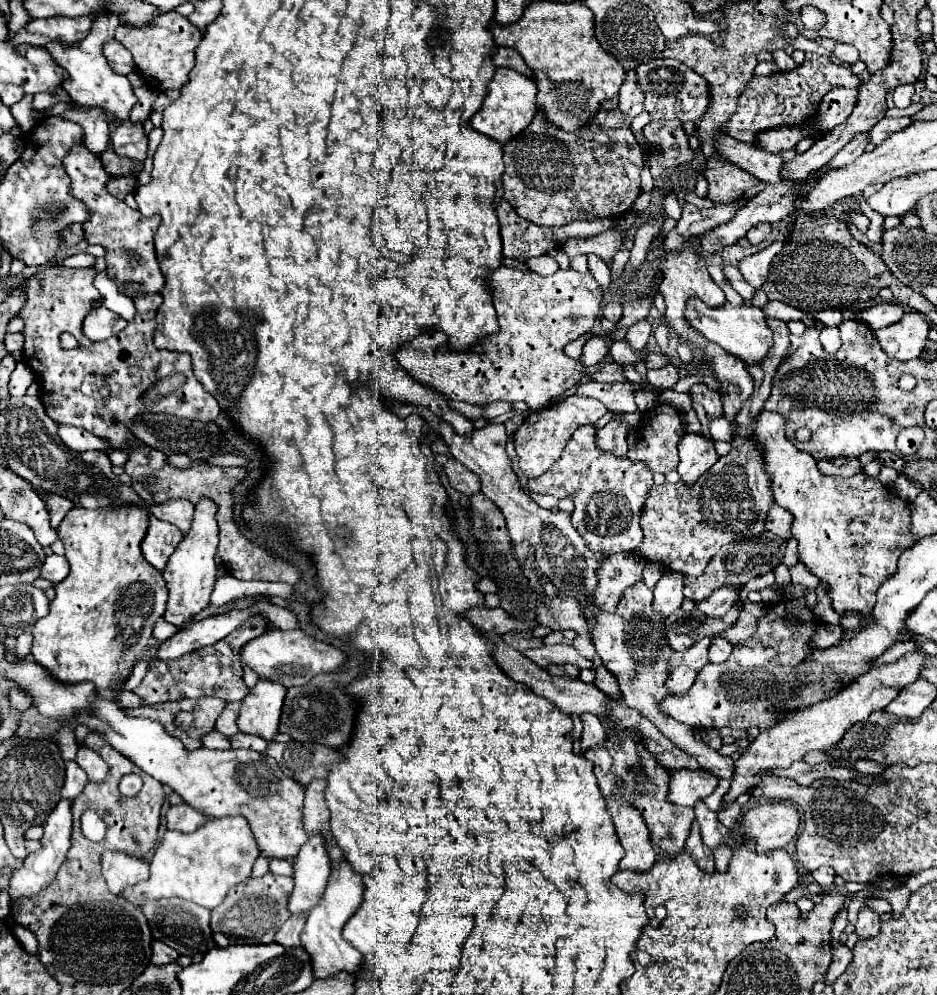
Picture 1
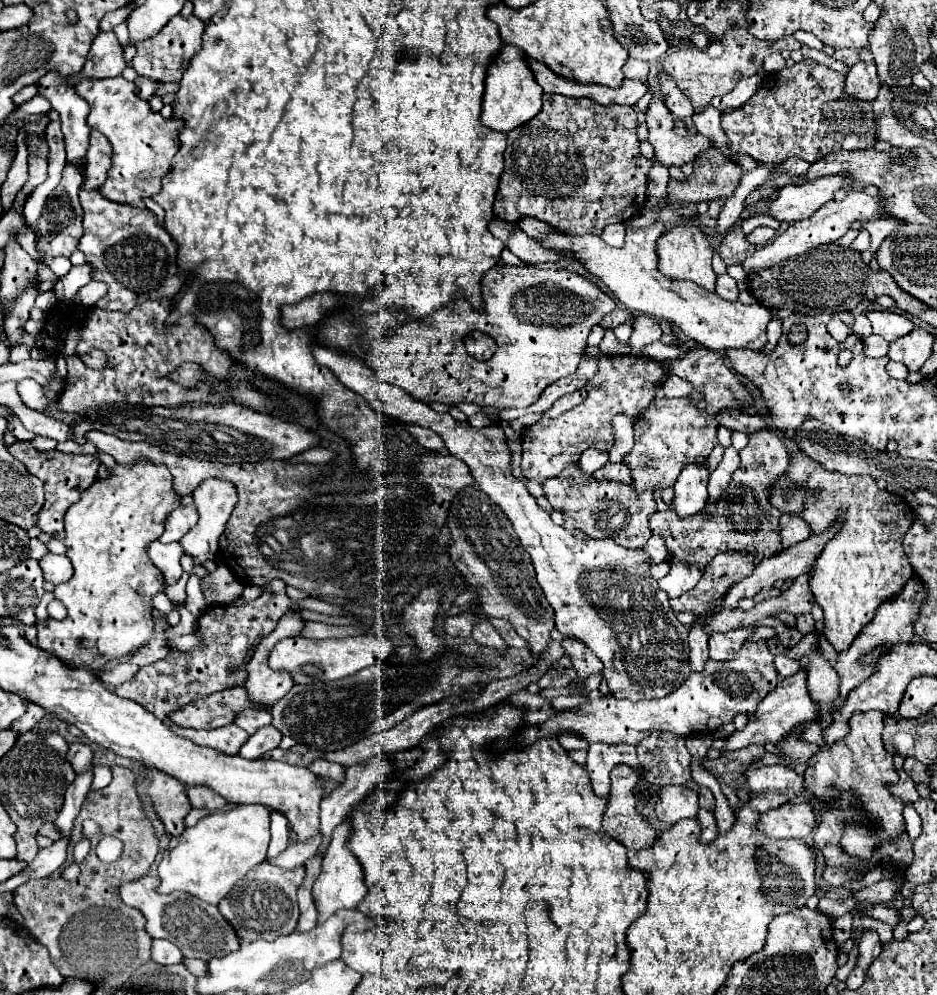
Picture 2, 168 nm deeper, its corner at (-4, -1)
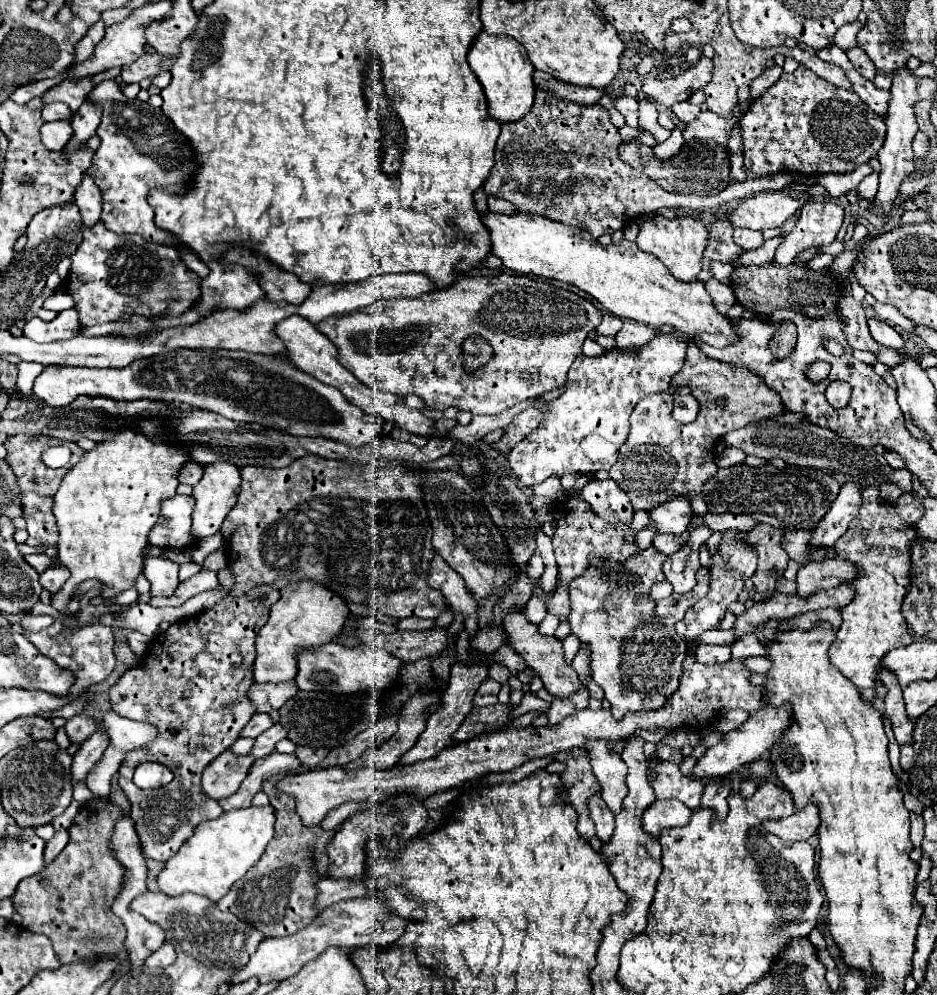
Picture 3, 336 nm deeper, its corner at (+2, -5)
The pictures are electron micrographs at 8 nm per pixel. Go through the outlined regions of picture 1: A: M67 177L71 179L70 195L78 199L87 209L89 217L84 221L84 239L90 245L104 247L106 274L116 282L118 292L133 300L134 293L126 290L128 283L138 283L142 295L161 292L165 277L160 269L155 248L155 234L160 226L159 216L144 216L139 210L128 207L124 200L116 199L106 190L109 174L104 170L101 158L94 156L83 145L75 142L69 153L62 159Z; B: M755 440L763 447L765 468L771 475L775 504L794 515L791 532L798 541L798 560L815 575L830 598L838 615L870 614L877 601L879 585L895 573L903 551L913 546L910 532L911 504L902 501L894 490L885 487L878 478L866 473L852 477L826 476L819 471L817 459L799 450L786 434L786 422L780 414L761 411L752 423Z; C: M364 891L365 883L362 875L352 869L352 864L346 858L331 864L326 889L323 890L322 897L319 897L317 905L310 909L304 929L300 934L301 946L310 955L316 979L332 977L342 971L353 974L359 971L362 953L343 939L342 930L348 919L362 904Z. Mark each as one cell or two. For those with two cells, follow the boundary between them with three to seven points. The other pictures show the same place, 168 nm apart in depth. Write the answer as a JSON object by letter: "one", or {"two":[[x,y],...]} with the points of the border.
{"A":"one","B":"one","C":"one"}

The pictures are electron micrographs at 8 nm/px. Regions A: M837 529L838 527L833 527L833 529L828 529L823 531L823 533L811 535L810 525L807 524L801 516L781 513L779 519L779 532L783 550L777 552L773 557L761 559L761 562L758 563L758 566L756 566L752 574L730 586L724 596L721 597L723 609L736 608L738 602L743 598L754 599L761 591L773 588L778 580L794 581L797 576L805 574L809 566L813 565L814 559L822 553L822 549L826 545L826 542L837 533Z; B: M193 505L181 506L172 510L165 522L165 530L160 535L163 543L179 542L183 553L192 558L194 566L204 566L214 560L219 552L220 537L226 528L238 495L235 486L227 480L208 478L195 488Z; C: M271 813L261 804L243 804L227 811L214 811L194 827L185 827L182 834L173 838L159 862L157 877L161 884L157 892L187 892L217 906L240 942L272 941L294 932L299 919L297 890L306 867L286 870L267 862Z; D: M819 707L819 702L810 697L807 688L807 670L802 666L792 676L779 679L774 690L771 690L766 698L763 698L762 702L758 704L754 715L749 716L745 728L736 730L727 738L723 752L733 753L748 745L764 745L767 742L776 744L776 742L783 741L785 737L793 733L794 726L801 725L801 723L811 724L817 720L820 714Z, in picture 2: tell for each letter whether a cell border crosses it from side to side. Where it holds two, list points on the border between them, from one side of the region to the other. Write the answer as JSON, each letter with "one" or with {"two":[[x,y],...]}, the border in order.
{"A":{"two":[[811,535],[797,544],[783,548]]},"B":{"two":[[192,505],[197,512],[197,521],[178,540]]},"C":{"two":[[266,861],[264,860],[252,867],[217,905]]},"D":"one"}

